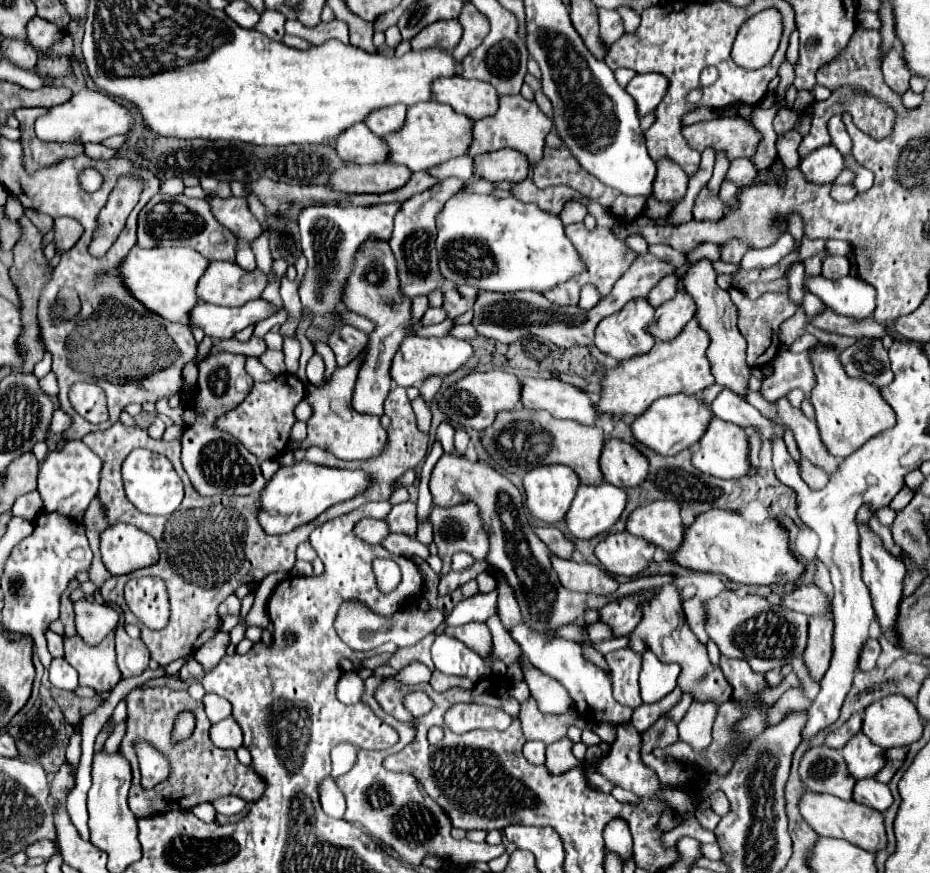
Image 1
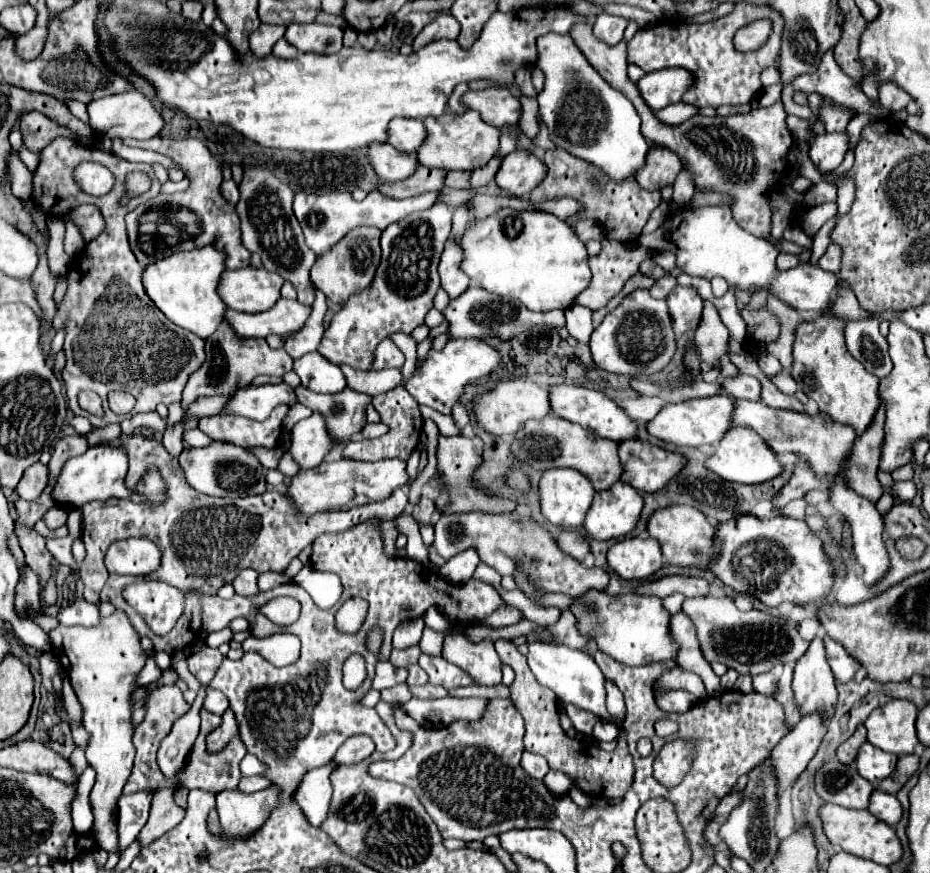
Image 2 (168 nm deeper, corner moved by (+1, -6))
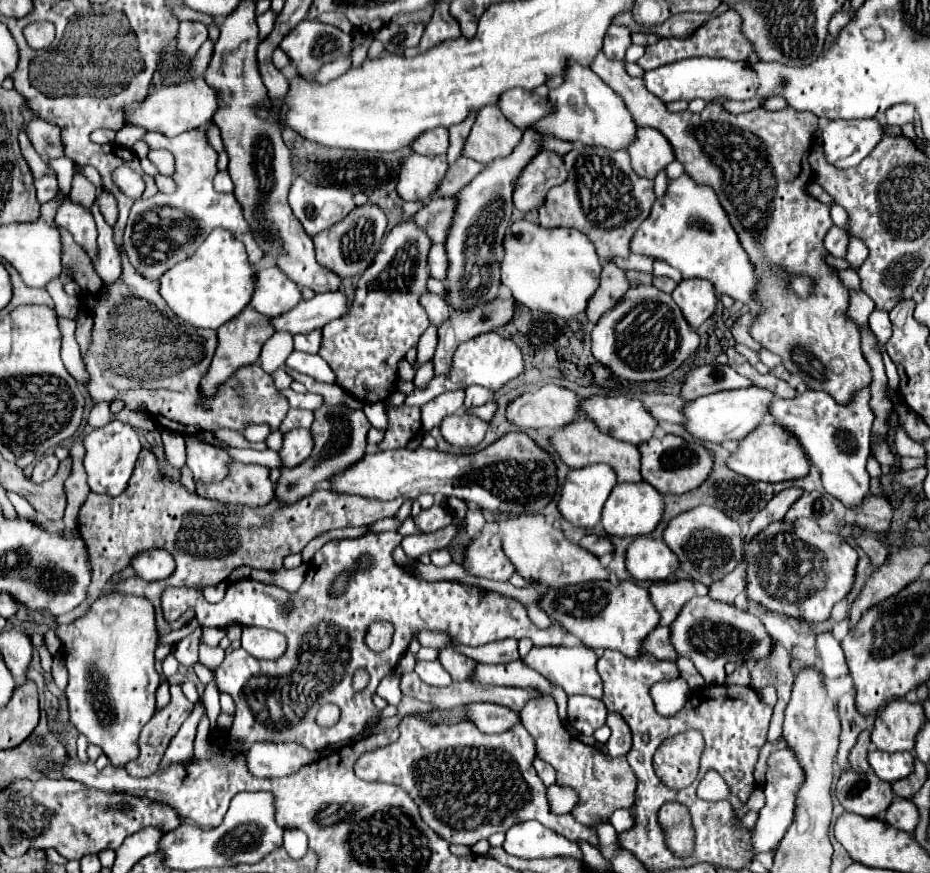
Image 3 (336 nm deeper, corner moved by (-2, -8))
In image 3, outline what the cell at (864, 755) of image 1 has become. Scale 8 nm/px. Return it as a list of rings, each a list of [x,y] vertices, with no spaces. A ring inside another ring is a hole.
[[[872,749],[868,753],[868,763],[874,769],[874,773],[888,783],[904,779],[914,769],[912,753],[882,753],[878,749]]]

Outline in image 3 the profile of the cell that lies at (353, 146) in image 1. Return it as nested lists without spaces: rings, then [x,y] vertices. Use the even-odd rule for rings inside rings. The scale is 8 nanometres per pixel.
[[[412,153],[398,171],[398,195],[404,201],[428,201],[446,169],[446,155],[424,157]]]

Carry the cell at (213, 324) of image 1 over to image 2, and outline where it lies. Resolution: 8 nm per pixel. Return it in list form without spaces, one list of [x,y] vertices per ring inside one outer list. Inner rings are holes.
[[[281,299],[263,313],[239,313],[239,311],[227,311],[225,319],[231,321],[231,327],[241,337],[267,337],[271,333],[275,335],[287,335],[293,331],[299,331],[307,317],[311,313],[311,307],[299,303]]]

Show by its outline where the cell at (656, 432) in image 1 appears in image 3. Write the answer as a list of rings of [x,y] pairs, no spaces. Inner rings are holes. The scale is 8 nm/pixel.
[[[756,385],[748,389],[734,389],[734,391],[720,391],[712,395],[704,395],[696,401],[690,401],[684,405],[684,427],[686,431],[704,443],[722,443],[722,441],[740,441],[744,435],[748,435],[752,429],[758,427],[762,417],[768,413],[770,401],[774,395],[766,389],[760,389]]]

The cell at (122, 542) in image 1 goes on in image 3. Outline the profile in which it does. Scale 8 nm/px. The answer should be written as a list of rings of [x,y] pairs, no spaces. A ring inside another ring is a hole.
[[[150,549],[150,551],[138,553],[130,565],[134,567],[136,575],[142,577],[144,581],[166,579],[172,575],[172,571],[176,567],[172,555],[162,551],[162,549]]]

